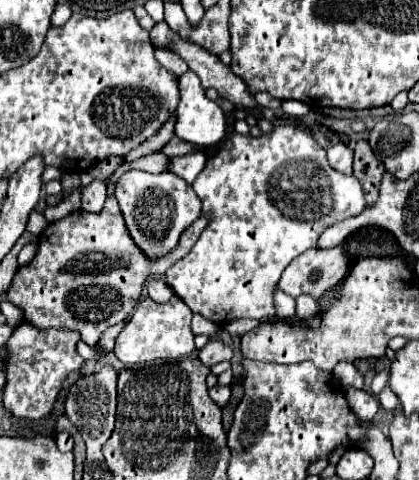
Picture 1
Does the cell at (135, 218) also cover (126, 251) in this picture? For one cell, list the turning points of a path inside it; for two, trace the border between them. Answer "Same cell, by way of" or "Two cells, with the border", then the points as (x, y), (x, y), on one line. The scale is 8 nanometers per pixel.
Two cells, with the border (114, 195), (122, 211), (128, 234), (130, 234), (130, 238), (133, 238), (134, 244), (138, 245), (138, 248), (151, 260), (166, 256)

